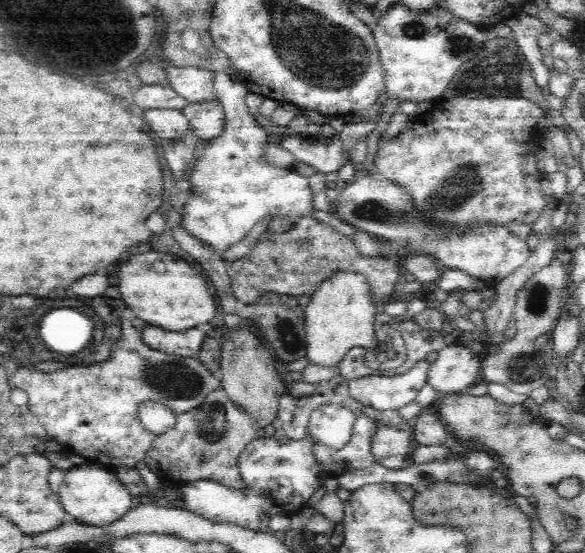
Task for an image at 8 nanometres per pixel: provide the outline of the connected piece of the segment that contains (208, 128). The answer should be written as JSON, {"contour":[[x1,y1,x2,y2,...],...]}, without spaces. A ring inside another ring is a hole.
{"contour":[[219,99,188,102,181,111,189,120,190,129,199,138,211,140,211,138,219,136,225,120,224,106]]}

